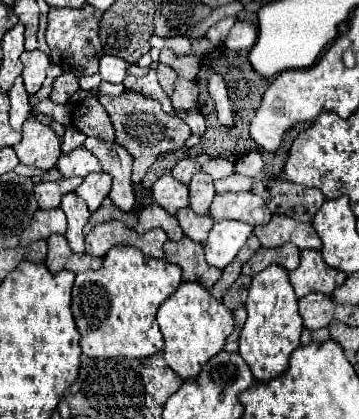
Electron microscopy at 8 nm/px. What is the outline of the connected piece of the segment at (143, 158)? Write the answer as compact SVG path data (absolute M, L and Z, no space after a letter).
M124 91L118 97L100 95L98 99L100 99L102 107L106 109L106 113L112 119L112 125L116 129L116 143L126 147L126 151L130 151L130 155L134 157L132 183L140 183L142 181L144 173L158 159L158 155L182 149L184 141L190 137L190 127L180 117L172 117L172 115L164 113L156 99L144 97L142 93Z

